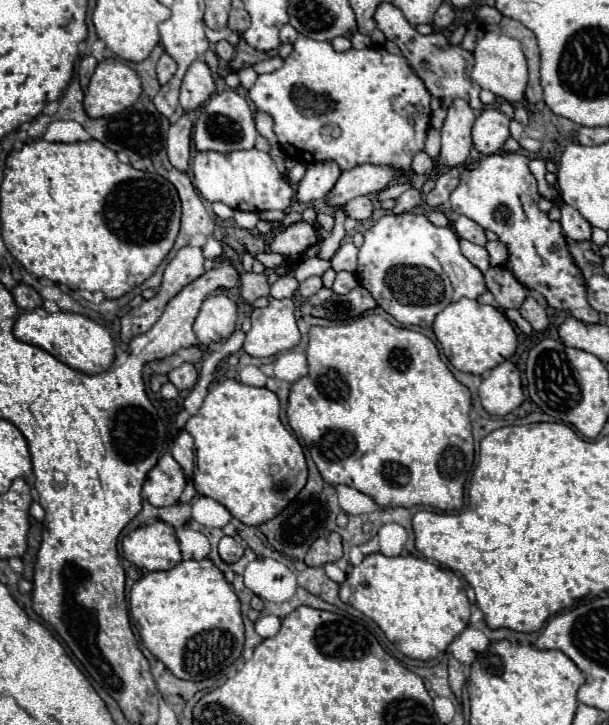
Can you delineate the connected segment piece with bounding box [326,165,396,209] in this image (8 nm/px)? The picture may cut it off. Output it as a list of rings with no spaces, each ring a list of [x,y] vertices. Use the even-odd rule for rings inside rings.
[[[360,165],[354,169],[348,169],[340,175],[332,191],[326,195],[328,207],[342,207],[350,199],[358,195],[374,195],[382,191],[392,179],[396,179],[396,173],[390,167],[376,167],[376,165]]]

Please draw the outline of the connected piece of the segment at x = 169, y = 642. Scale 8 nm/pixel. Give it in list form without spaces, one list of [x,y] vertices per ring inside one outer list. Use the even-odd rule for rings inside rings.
[[[210,559],[182,561],[170,571],[154,571],[136,581],[130,591],[130,613],[146,649],[178,679],[210,679],[232,665],[244,647],[240,601]]]

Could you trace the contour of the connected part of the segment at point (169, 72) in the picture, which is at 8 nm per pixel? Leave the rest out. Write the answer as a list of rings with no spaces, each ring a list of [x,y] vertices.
[[[164,53],[160,59],[158,59],[158,65],[156,65],[156,75],[158,75],[158,81],[160,85],[166,85],[170,81],[170,77],[174,75],[176,71],[176,63]]]

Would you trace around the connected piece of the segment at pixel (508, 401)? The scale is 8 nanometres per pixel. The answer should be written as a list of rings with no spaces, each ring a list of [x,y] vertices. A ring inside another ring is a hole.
[[[504,361],[494,367],[480,385],[482,407],[490,415],[508,415],[524,402],[520,371],[512,361]]]

